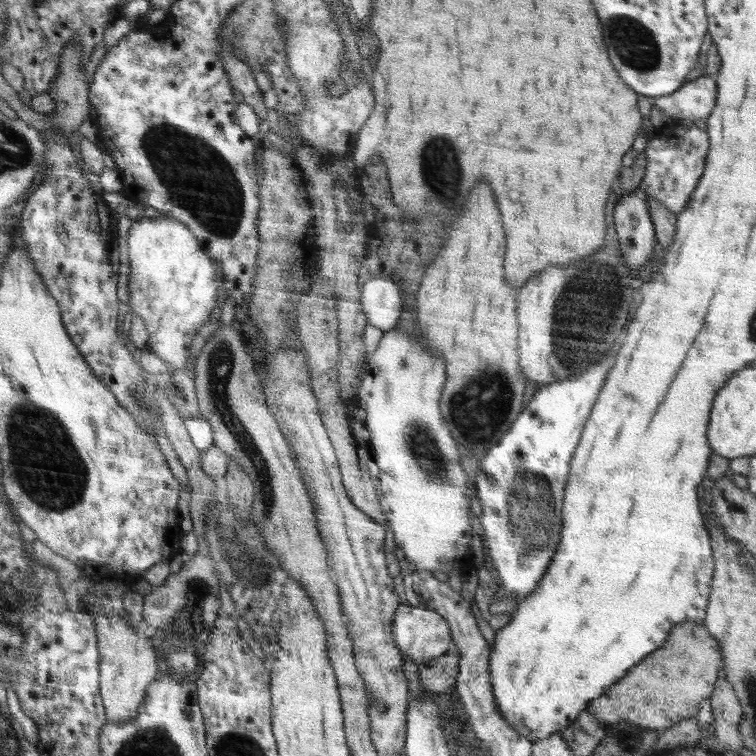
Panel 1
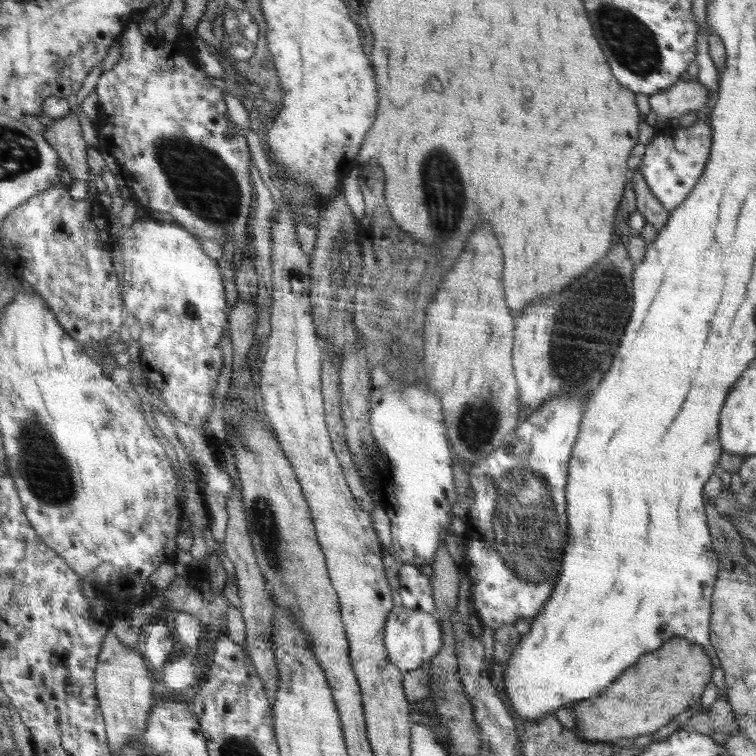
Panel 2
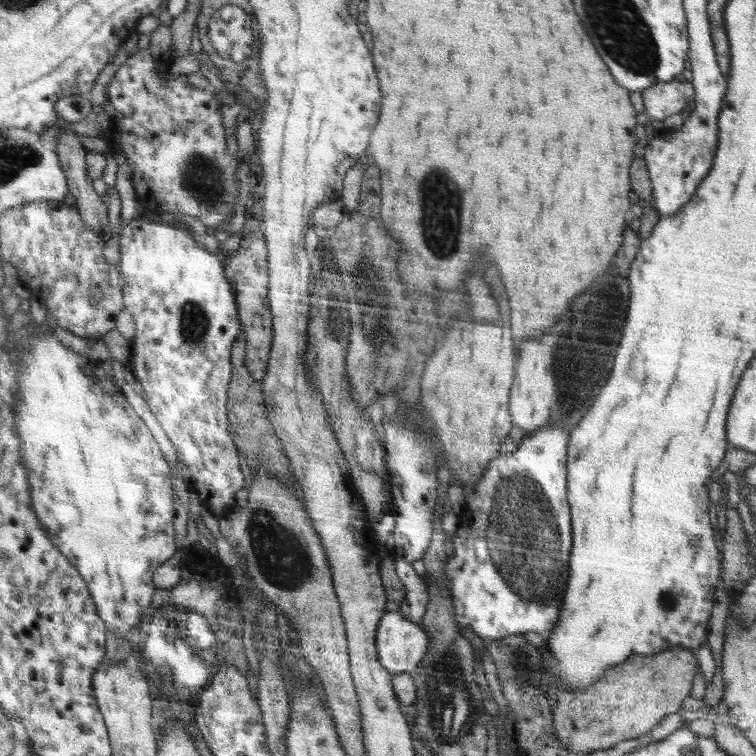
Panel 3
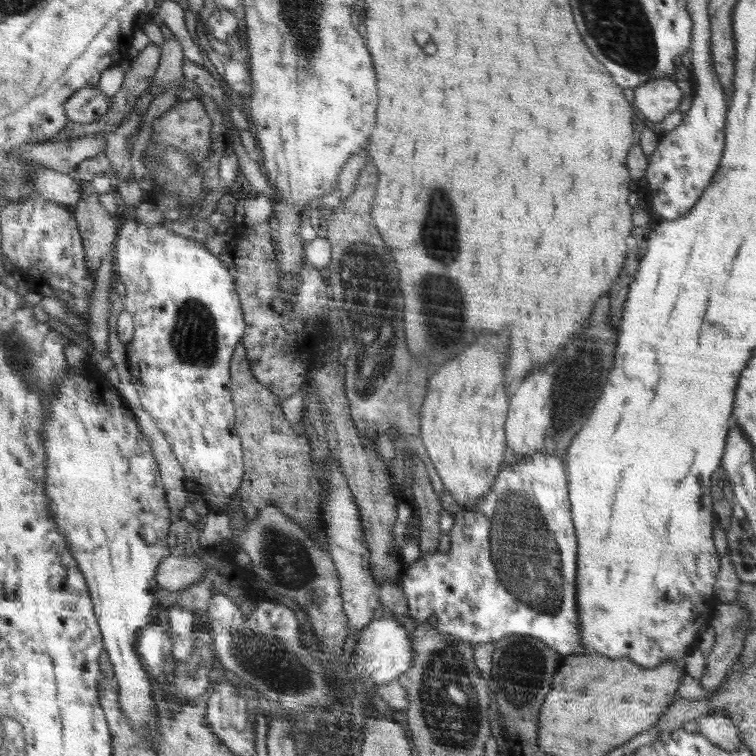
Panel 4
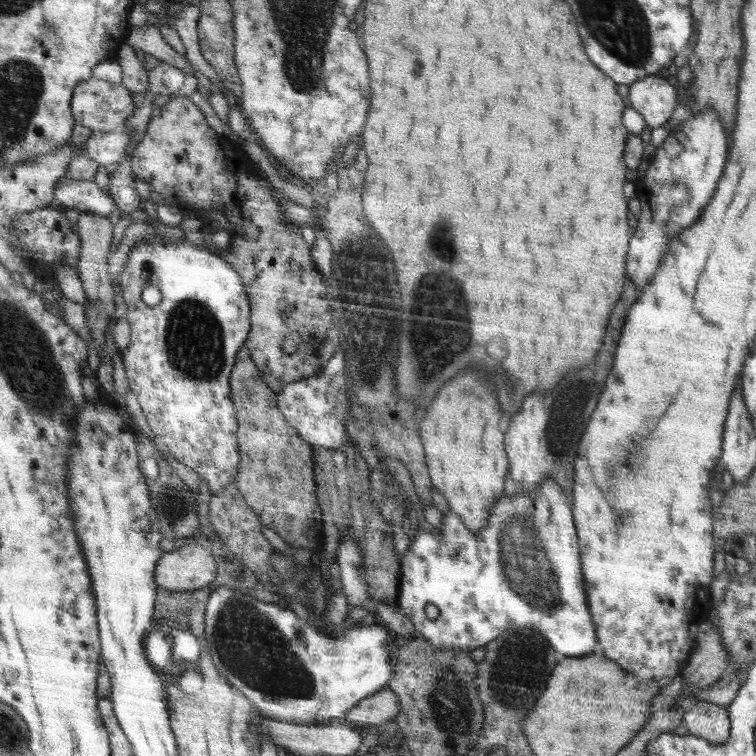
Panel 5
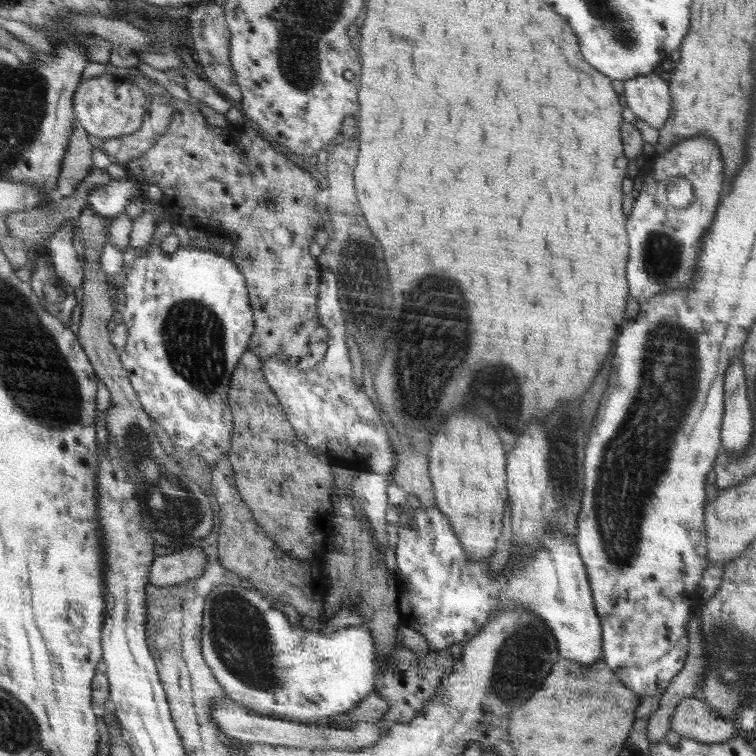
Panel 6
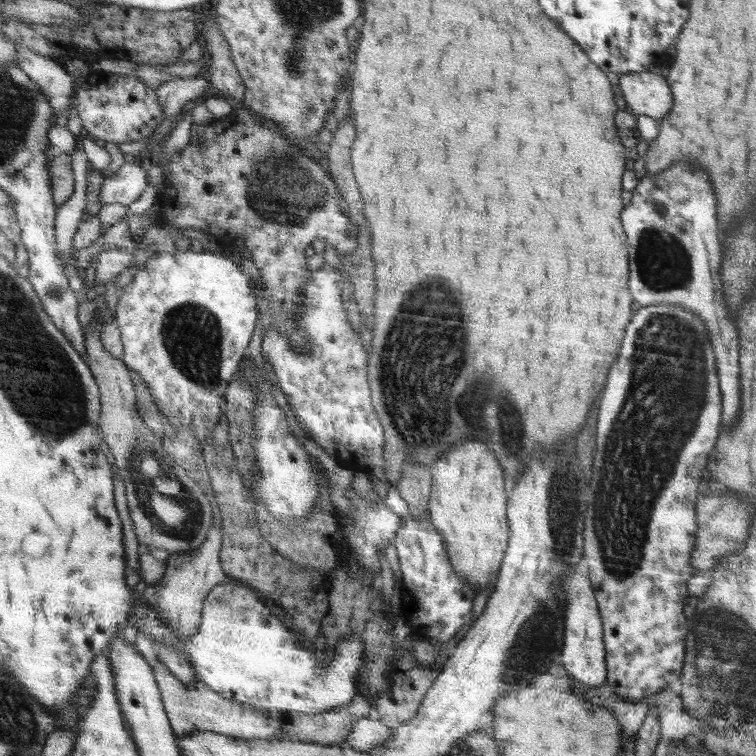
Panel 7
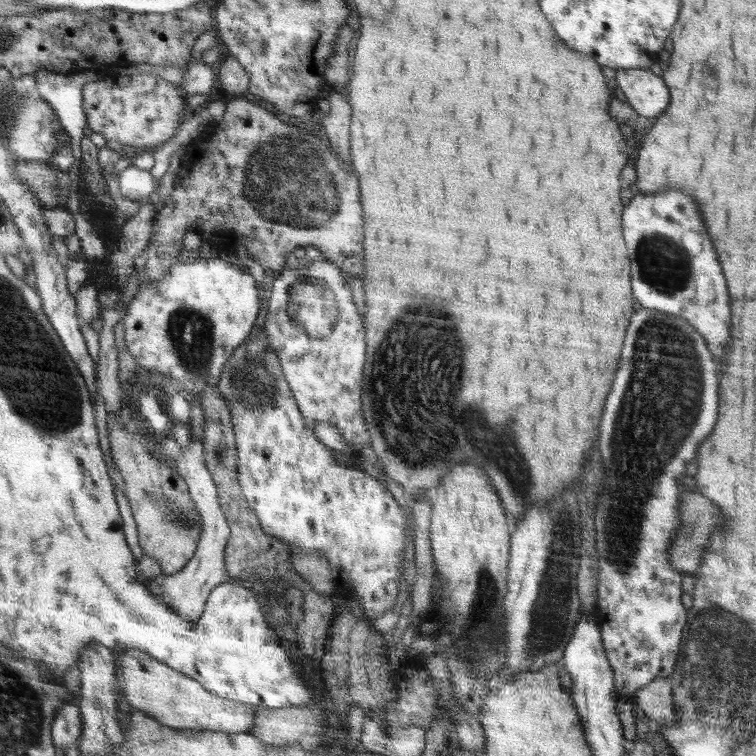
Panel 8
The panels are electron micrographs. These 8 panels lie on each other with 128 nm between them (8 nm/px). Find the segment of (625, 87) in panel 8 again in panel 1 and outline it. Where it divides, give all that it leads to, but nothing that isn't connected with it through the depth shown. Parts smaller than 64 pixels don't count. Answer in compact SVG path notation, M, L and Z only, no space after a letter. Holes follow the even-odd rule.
M713 76L698 77L676 93L655 97L658 110L673 117L695 121L708 118L717 104L717 82Z

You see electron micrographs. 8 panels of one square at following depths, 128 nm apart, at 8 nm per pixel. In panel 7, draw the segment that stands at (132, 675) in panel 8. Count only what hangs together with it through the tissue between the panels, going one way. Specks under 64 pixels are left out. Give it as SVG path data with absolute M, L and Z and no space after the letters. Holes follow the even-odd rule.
M138 630L136 636L137 641L135 644L136 648L138 648L138 653L142 654L142 657L146 658L147 662L152 666L154 675L158 680L158 685L161 687L163 702L166 706L166 714L168 715L169 724L175 736L183 737L184 735L198 731L210 731L243 739L275 740L276 738L281 738L281 740L284 740L280 722L274 721L269 714L256 711L254 708L245 706L242 703L230 702L230 700L223 698L216 691L211 690L206 684L201 682L193 682L193 684L185 686L166 667L159 652L159 645L150 640L146 636L146 632L142 632L142 630Z

